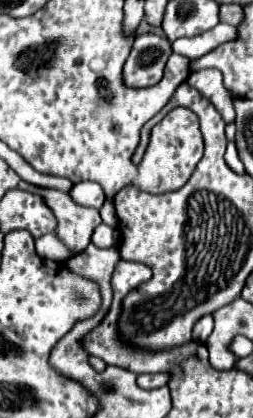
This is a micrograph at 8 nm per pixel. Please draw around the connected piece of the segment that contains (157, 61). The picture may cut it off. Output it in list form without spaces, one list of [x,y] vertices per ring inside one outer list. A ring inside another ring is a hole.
[[[139,33],[123,67],[125,85],[149,87],[159,83],[171,53],[171,43],[165,37],[155,33]]]

